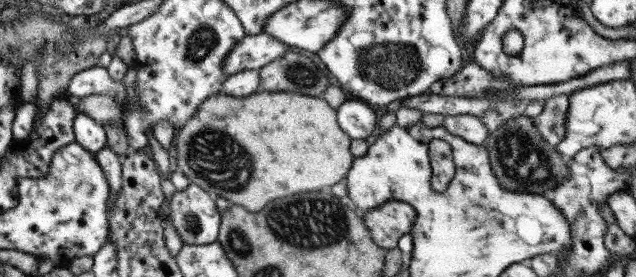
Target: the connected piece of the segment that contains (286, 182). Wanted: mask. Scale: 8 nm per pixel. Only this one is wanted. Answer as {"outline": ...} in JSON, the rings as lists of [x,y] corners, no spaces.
{"outline":[[[258,91],[250,97],[244,99],[236,99],[233,95],[218,93],[217,96],[206,98],[202,104],[196,109],[196,113],[186,125],[180,128],[178,137],[176,137],[176,165],[178,169],[188,177],[190,184],[198,185],[201,189],[206,190],[215,198],[224,197],[231,204],[244,206],[248,211],[260,211],[266,203],[274,201],[274,199],[282,199],[294,193],[304,193],[304,191],[320,191],[322,187],[330,187],[336,185],[338,181],[346,178],[348,171],[352,168],[355,157],[350,153],[351,139],[342,132],[342,128],[336,123],[337,110],[334,110],[323,97],[304,97],[298,93],[266,93],[266,91]]]}

